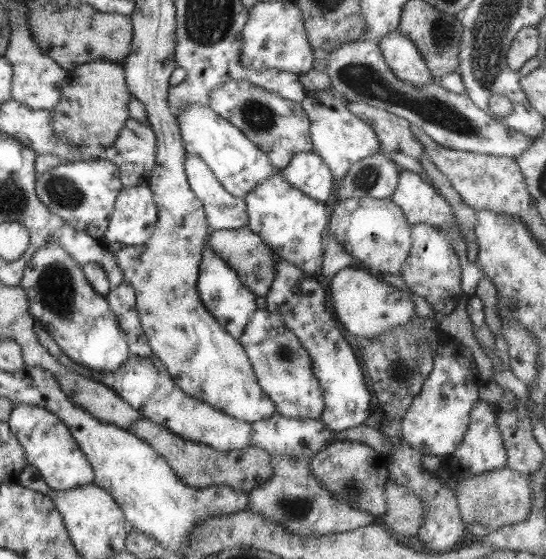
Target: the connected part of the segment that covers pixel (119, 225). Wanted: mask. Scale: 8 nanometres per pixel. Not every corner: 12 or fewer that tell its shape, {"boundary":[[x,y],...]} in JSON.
{"boundary":[[148,186],[123,187],[105,242],[139,246],[156,228]]}

